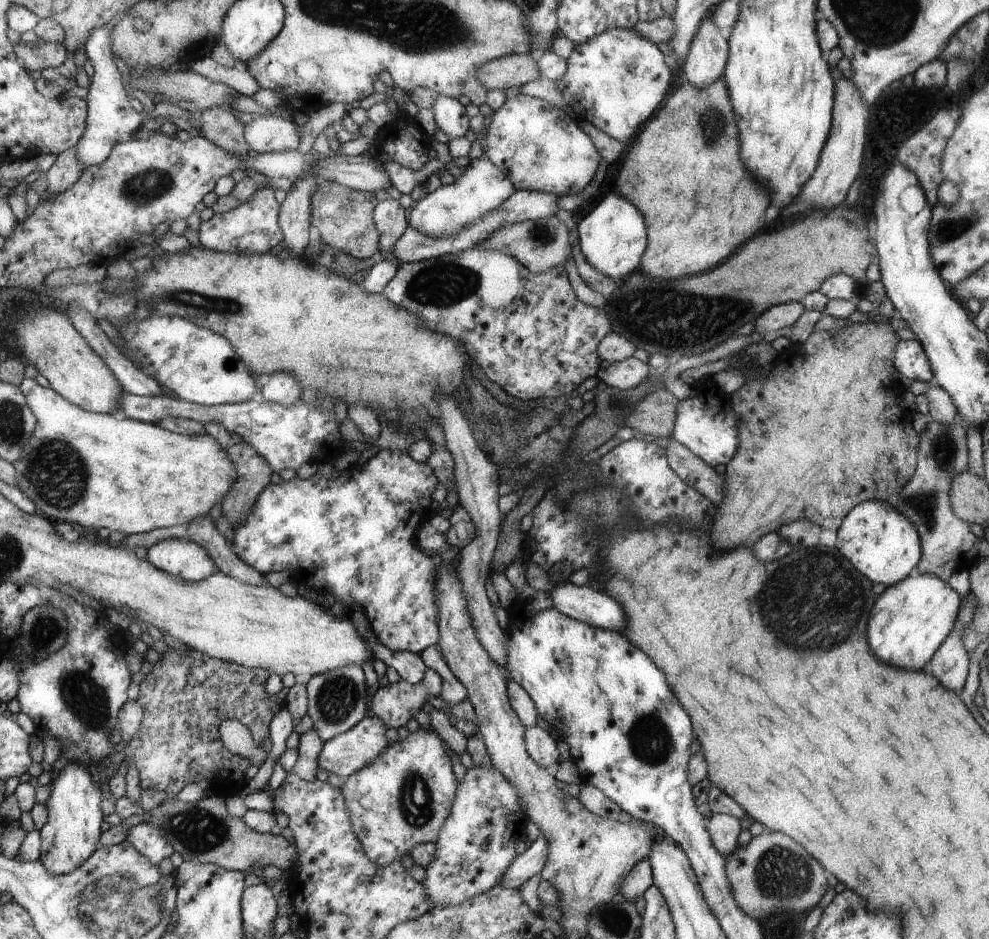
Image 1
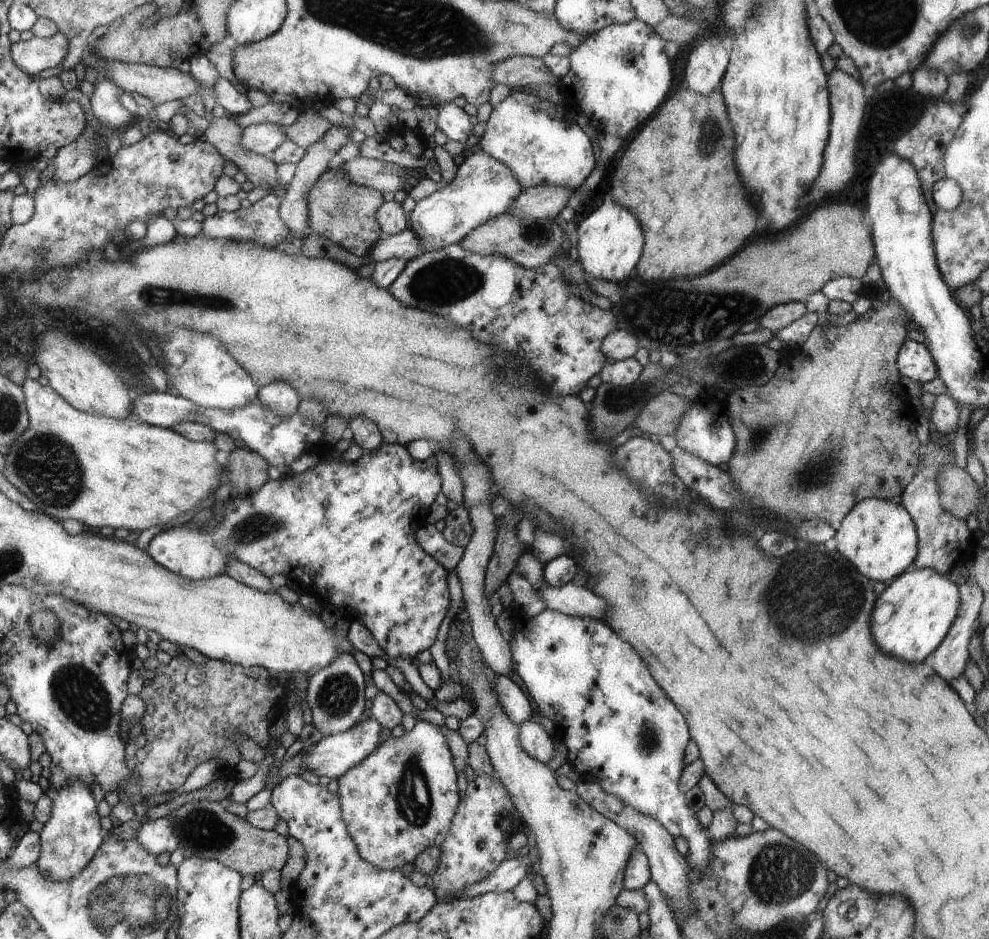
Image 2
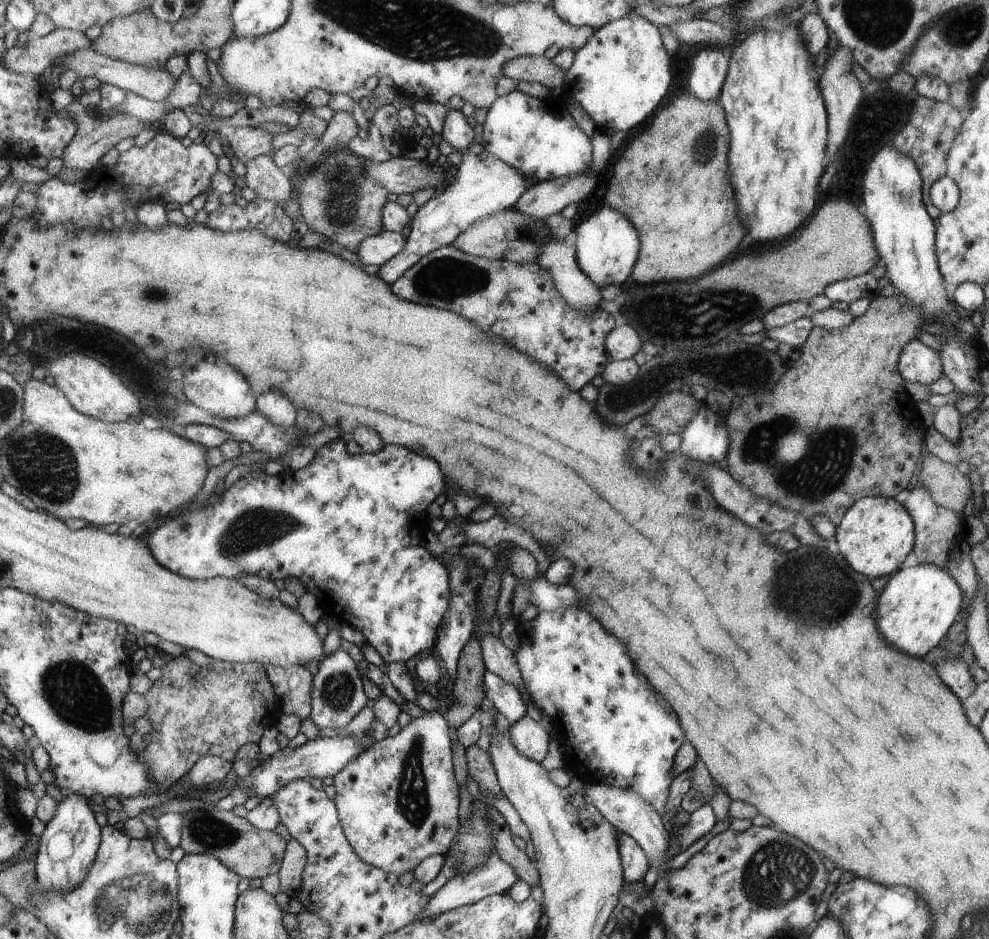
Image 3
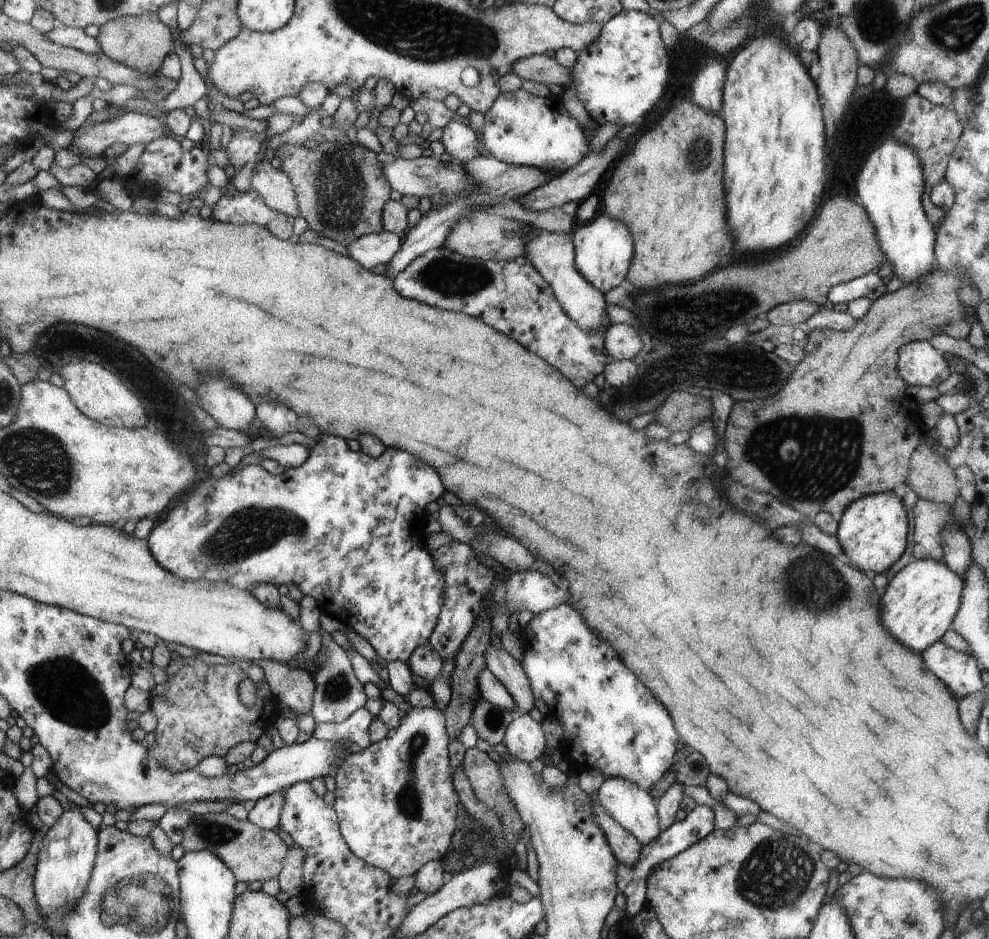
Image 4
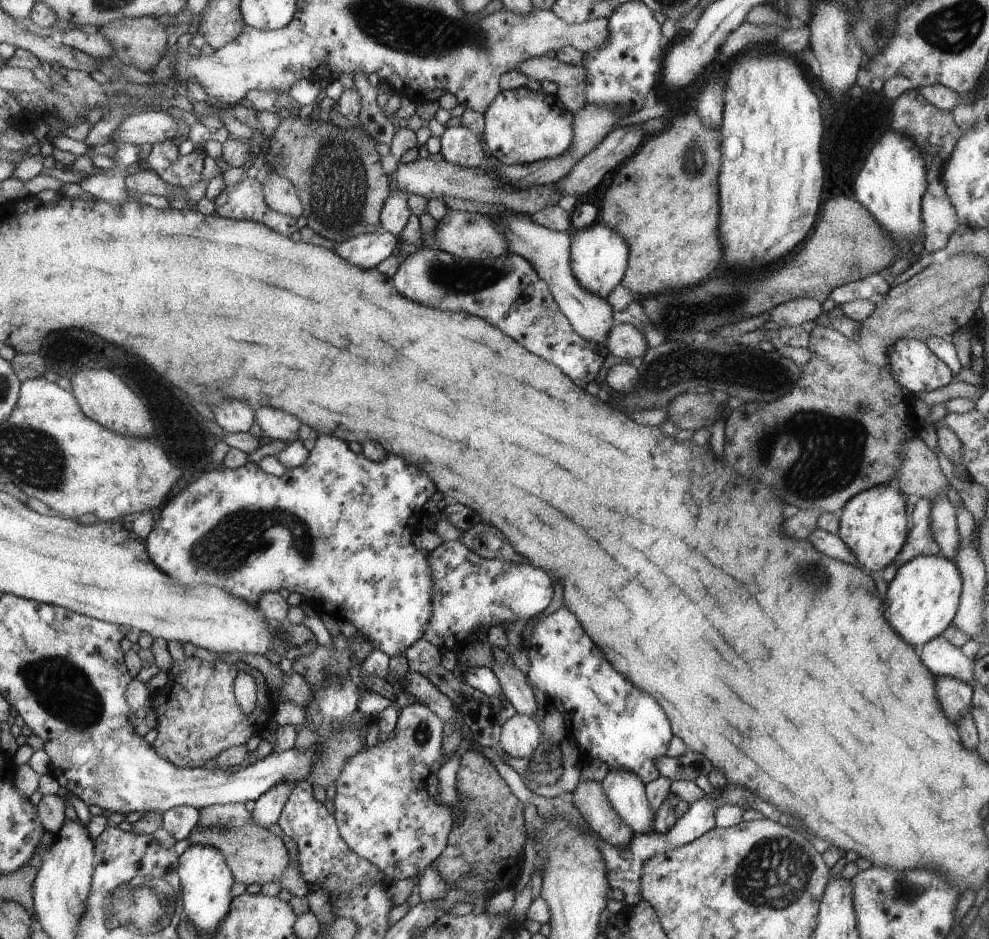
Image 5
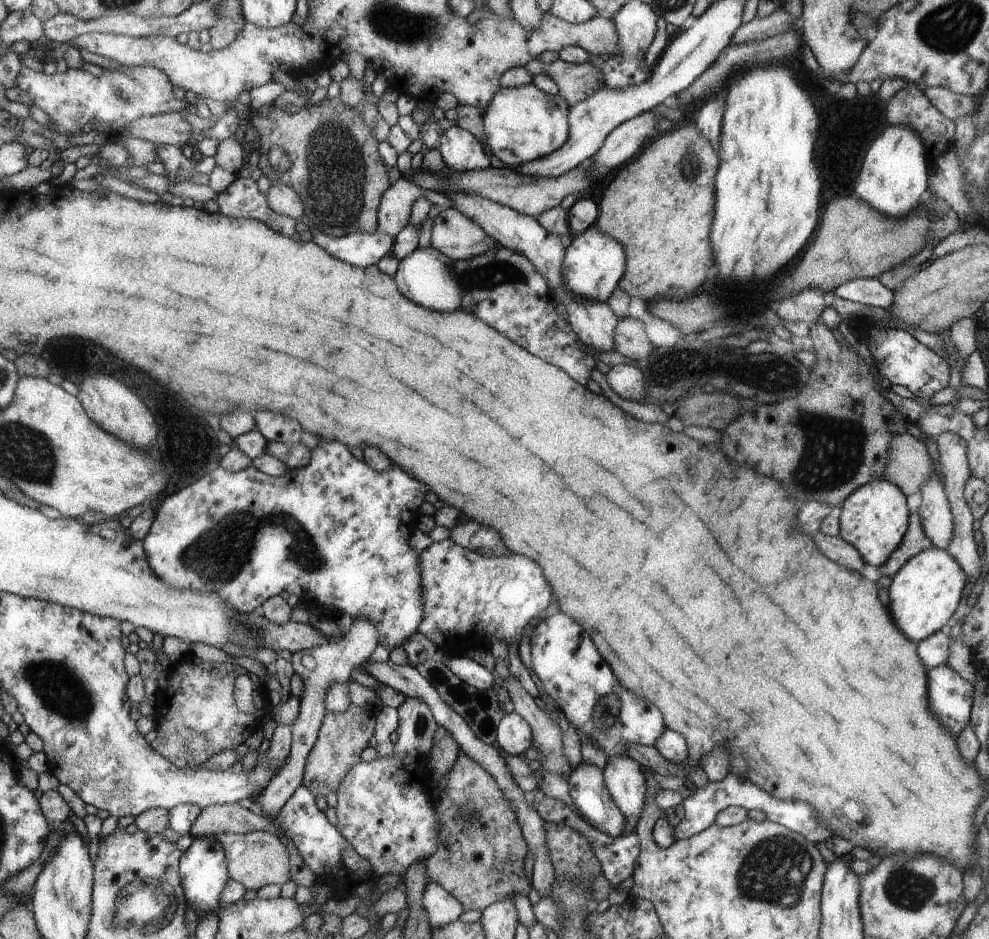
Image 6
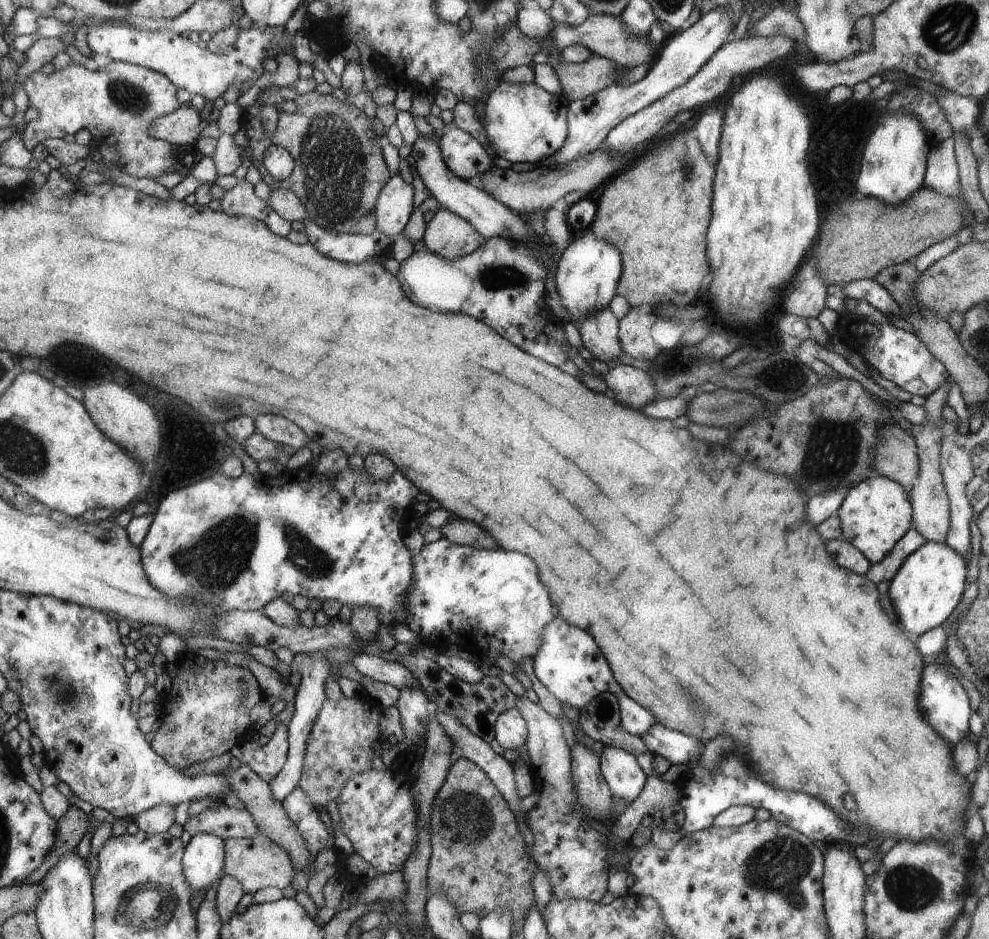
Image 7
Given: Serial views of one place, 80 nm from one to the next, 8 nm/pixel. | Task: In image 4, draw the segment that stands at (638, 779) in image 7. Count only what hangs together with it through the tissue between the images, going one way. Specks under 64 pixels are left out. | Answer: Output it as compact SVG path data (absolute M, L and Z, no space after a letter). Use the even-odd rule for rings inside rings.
M608 778L593 798L598 798L598 802L602 804L602 808L622 826L628 830L642 846L650 846L652 842L656 842L664 832L661 826L661 818L657 812L657 802L651 795L642 790L637 783L630 782L626 778Z

